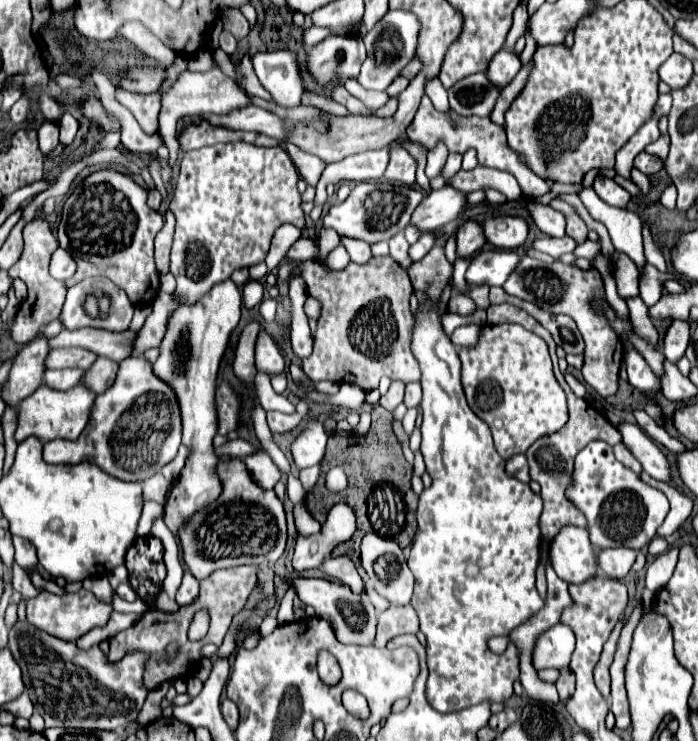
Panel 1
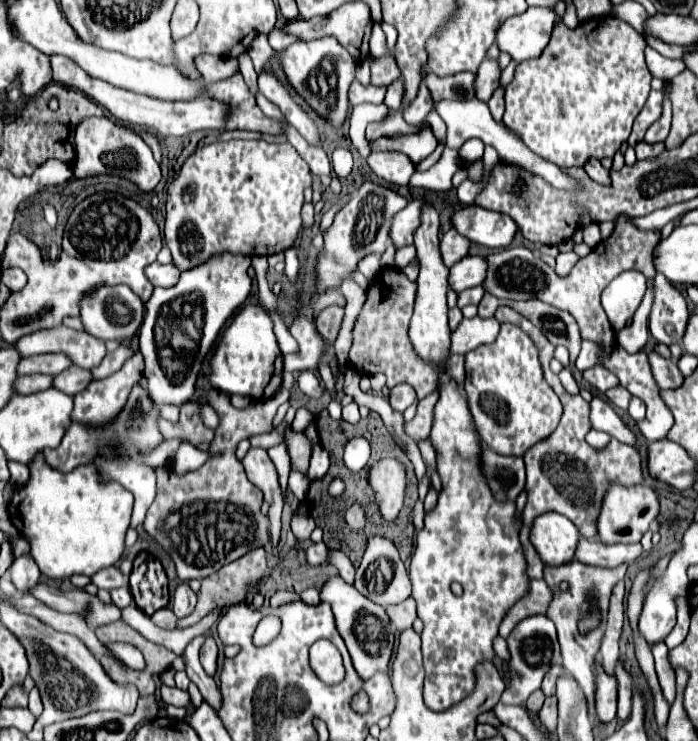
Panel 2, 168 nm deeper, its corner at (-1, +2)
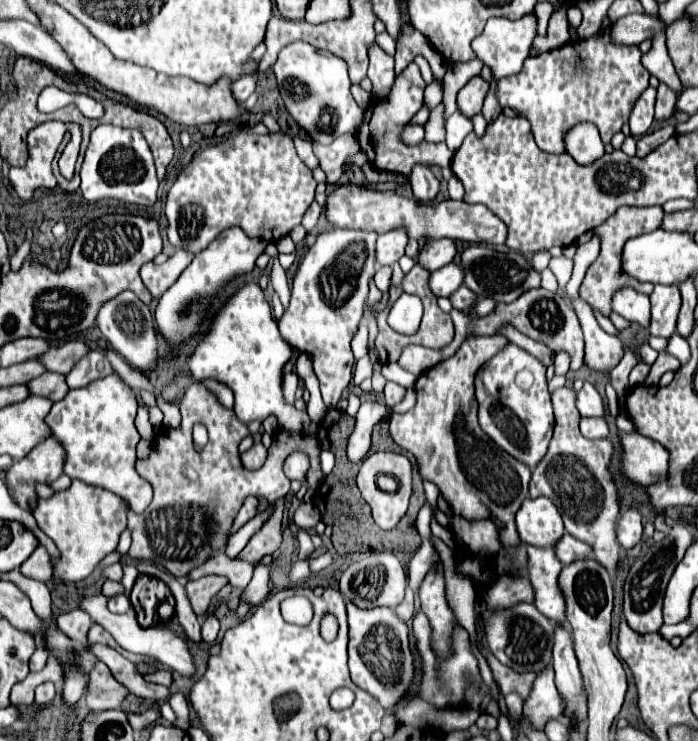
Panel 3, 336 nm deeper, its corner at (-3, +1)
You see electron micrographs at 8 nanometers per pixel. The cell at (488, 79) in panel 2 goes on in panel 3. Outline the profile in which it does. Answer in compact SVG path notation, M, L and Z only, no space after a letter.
M481 76L471 78L457 94L457 104L459 104L459 112L467 114L467 116L475 116L481 112L483 100L487 96L489 90L489 82L485 82Z

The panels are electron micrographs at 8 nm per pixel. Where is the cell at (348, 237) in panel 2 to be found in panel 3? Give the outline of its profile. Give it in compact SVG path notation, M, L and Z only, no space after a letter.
M333 228L319 234L295 274L291 304L285 318L279 320L281 336L311 356L327 408L335 408L343 388L351 382L355 362L351 338L357 332L367 286L375 274L375 242L377 232L365 230Z

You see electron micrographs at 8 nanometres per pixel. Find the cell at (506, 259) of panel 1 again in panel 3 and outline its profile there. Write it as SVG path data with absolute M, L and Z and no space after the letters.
M451 262L449 266L443 266L431 274L429 286L435 292L435 296L449 296L463 284L463 278L463 268L457 262Z

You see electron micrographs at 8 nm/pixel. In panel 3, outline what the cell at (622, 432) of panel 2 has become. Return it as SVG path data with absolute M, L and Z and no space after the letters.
M589 382L577 394L577 408L585 418L605 418L605 404L595 386Z

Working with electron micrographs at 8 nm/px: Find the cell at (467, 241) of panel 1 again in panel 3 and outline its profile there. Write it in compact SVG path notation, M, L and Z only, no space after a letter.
M439 238L439 240L429 240L419 256L417 256L417 262L421 266L425 266L429 272L435 272L447 264L451 264L457 256L457 244L455 240L451 238Z

